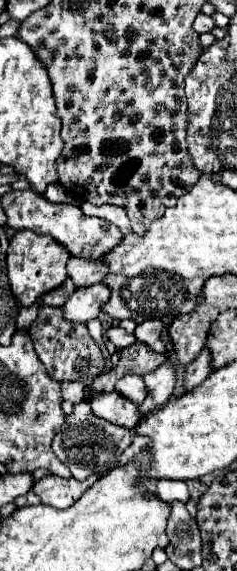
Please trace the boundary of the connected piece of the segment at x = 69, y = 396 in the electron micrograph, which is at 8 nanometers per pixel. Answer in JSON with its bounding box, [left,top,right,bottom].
[61,379,85,403]

